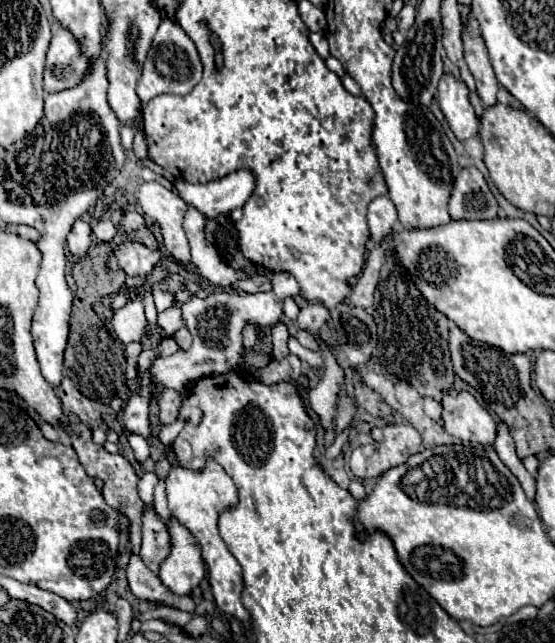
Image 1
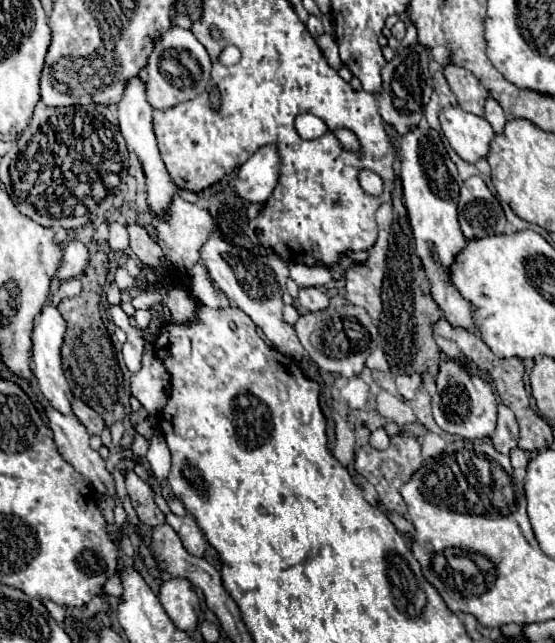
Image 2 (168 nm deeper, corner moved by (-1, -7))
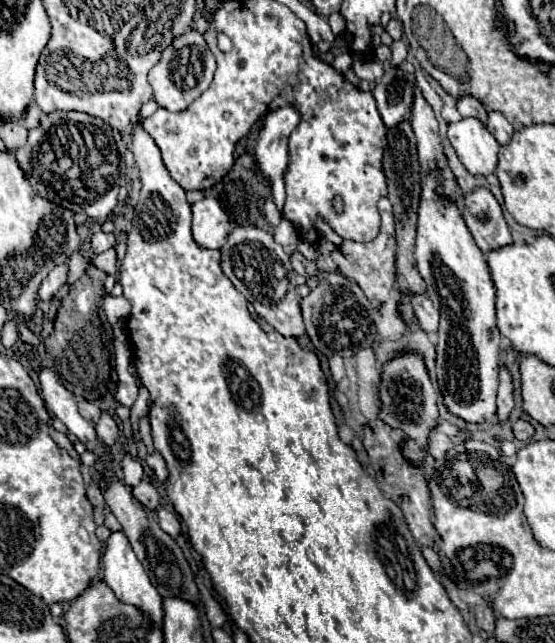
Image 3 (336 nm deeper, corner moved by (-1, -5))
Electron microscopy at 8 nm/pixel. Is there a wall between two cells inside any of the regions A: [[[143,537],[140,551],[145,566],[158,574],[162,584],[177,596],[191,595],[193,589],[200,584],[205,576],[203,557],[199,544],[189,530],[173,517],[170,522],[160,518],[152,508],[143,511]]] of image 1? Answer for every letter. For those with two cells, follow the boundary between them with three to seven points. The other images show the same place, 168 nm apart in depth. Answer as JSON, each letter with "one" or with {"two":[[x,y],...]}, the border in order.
{"A":{"two":[[166,522],[171,536],[171,547],[160,564],[158,573]]}}

